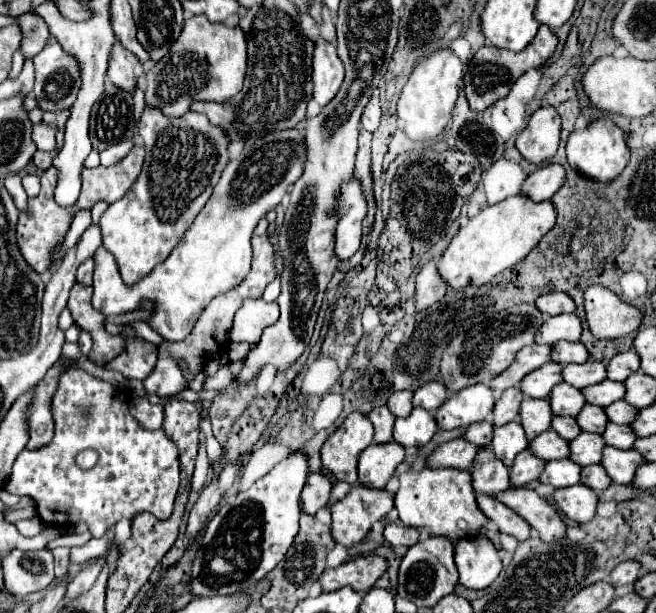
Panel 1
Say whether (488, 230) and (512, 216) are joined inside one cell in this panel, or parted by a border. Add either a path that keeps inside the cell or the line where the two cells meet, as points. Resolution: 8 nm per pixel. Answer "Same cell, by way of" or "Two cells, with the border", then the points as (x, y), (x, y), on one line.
Same cell, by way of (500, 228)

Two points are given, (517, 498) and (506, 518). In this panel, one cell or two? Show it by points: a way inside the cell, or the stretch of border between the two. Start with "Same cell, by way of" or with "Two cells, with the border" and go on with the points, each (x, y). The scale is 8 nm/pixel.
Two cells, with the border (494, 496), (500, 503), (511, 507), (521, 518), (524, 518), (533, 527), (535, 534)

